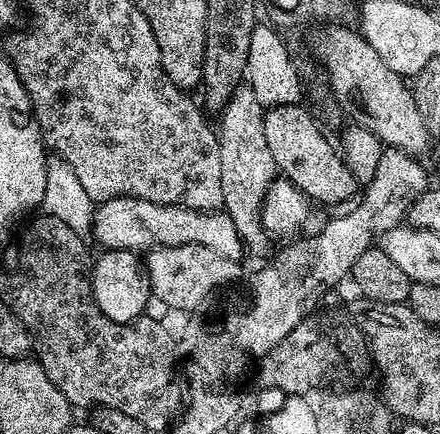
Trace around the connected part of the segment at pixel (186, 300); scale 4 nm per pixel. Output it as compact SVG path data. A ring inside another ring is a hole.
M202 245L157 247L144 254L143 264L145 274L149 276L149 291L152 296L163 299L163 303L167 303L168 308L185 308L192 311L200 310L200 305L208 299L209 293L215 292L220 285L231 284L240 275L242 267L238 262L219 255L219 251L211 251L211 247Z

